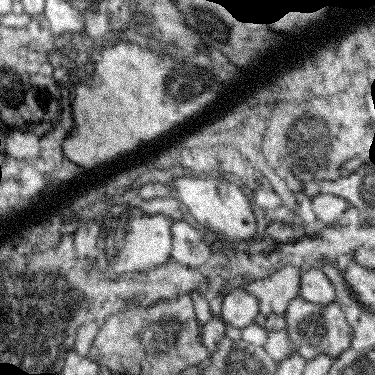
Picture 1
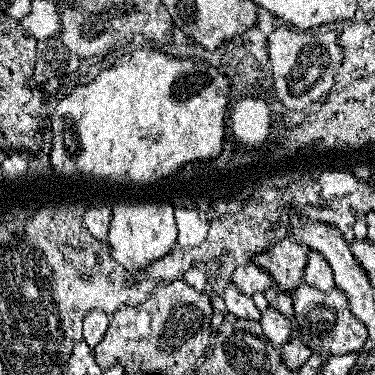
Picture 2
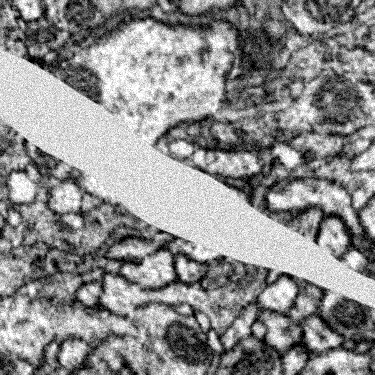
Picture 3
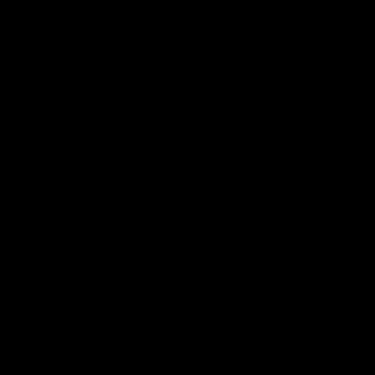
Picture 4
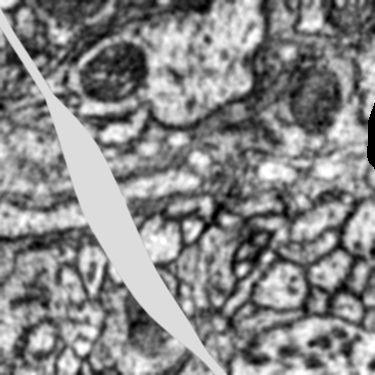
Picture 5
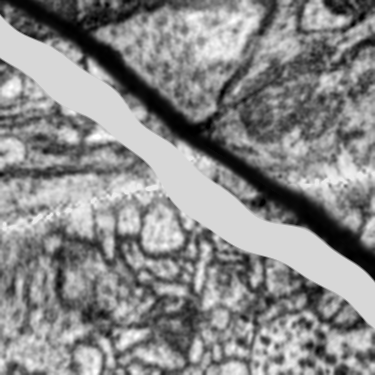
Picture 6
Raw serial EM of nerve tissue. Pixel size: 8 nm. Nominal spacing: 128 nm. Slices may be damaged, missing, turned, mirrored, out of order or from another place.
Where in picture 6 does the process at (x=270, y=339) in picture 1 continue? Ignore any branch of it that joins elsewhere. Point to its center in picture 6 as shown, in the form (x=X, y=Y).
(x=278, y=280)

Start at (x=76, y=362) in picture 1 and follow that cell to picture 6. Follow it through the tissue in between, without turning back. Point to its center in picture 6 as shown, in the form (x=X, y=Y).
(x=88, y=360)

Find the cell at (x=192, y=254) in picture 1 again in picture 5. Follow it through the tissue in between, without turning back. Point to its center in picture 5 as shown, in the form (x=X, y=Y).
(x=193, y=229)

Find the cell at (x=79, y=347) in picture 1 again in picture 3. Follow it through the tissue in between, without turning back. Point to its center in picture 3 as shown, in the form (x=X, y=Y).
(x=73, y=350)

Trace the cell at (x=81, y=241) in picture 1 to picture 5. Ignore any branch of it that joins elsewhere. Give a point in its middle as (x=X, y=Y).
(x=92, y=257)

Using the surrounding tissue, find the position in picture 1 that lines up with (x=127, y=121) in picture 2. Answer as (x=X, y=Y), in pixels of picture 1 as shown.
(x=138, y=114)

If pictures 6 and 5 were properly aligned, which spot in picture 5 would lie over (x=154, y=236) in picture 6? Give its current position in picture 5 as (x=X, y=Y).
(x=151, y=244)

